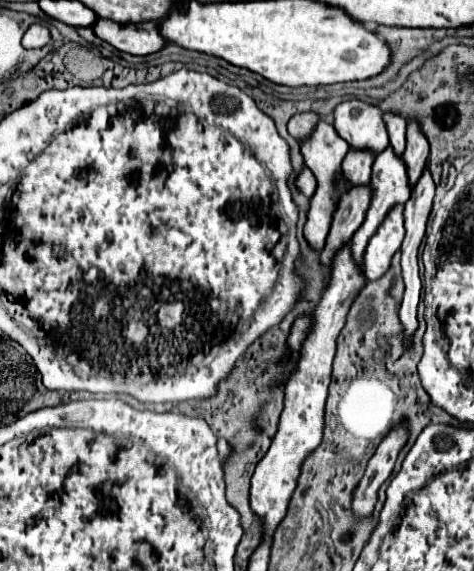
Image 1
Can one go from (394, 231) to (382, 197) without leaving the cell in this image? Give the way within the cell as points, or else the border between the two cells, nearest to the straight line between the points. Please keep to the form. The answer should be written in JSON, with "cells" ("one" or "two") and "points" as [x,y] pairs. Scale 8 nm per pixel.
{"cells":"two","points":[[362,266],[363,255],[369,239],[373,237],[379,225],[383,223],[393,207],[397,205],[404,206]]}

